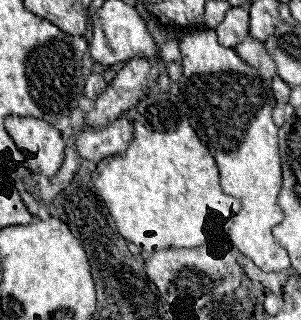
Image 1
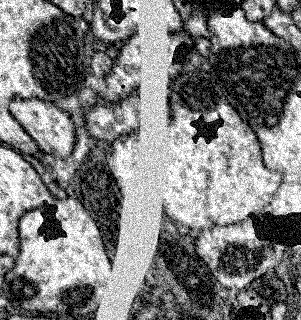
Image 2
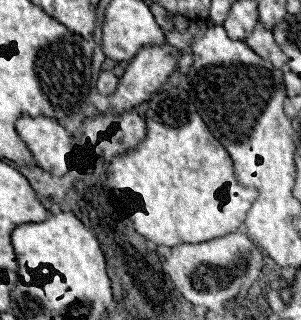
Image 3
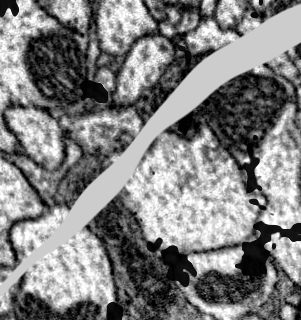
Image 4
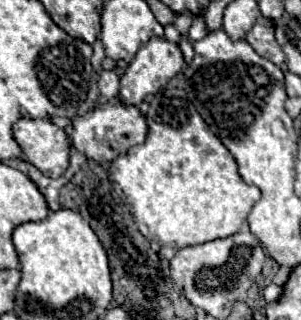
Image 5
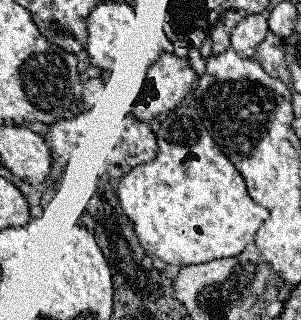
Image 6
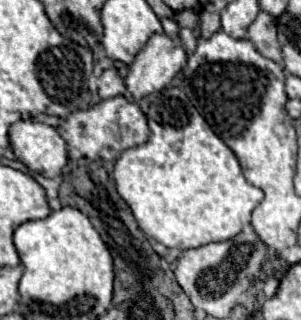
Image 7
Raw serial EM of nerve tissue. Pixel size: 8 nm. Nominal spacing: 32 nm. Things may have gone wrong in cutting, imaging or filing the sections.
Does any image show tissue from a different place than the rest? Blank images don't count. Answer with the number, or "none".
none

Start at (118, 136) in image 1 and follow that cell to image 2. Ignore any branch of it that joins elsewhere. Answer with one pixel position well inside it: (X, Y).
(107, 122)

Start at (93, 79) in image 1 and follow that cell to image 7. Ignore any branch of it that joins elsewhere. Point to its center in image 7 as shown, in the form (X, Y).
(111, 84)

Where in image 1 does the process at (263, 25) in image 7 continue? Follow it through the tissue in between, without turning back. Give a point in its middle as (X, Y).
(254, 54)

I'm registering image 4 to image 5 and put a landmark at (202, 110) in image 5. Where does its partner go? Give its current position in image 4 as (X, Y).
(212, 122)

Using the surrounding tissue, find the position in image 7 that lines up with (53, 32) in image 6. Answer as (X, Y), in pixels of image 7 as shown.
(67, 24)

